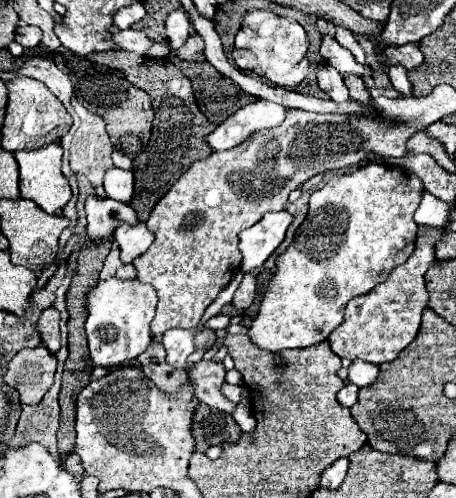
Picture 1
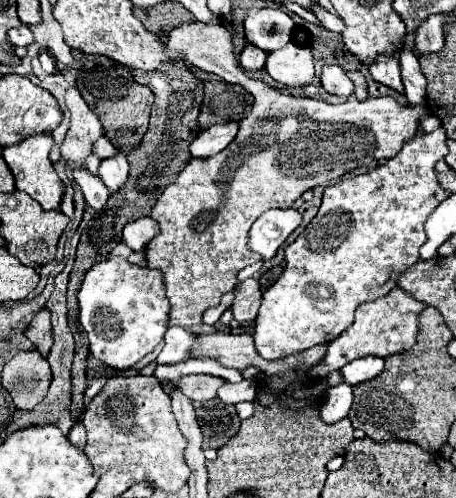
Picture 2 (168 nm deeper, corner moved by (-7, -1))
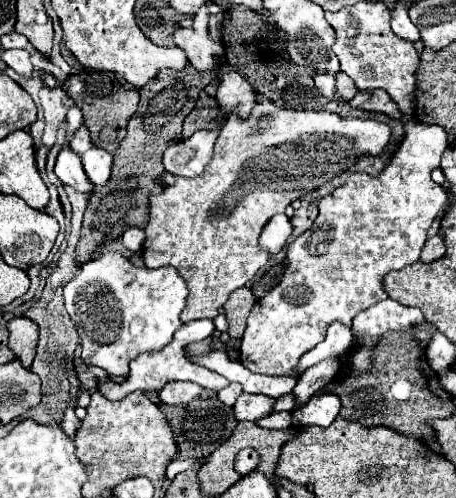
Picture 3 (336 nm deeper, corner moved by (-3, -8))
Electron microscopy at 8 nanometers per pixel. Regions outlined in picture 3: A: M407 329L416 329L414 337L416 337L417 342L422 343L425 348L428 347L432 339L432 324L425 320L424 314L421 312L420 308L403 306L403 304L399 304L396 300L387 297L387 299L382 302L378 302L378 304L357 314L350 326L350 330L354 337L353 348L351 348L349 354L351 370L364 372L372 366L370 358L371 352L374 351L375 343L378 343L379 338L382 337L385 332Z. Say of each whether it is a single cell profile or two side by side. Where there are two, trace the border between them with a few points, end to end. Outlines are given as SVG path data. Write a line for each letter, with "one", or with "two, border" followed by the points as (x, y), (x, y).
A: one

